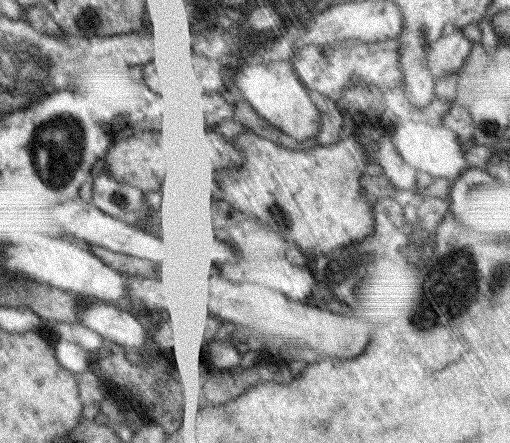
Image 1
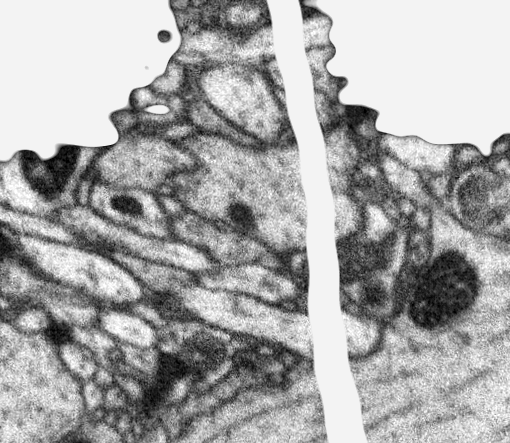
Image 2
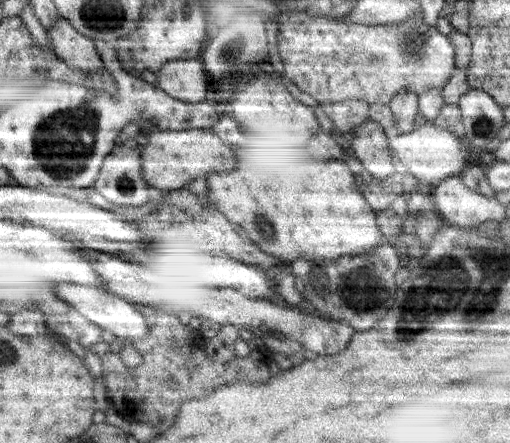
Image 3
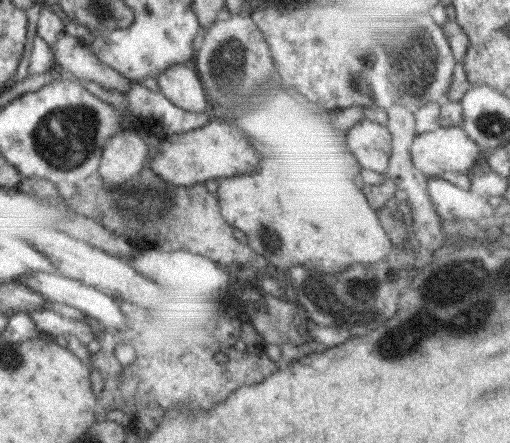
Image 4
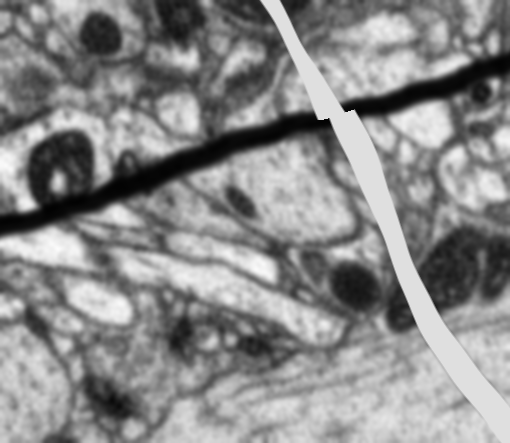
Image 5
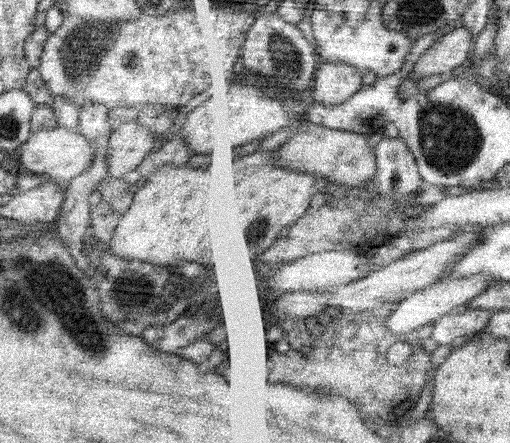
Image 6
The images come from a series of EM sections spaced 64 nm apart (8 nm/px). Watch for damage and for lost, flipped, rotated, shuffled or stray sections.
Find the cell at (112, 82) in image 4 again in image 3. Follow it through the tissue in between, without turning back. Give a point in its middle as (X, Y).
(79, 50)

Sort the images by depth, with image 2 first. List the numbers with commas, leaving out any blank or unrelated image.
2, 1, 5, 3, 6, 4

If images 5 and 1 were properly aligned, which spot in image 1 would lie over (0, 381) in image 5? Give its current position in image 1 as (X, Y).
(8, 386)

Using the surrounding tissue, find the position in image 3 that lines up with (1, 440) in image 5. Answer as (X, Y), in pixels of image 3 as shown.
(22, 441)

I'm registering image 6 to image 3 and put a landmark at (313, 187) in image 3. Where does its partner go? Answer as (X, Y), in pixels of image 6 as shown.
(188, 188)

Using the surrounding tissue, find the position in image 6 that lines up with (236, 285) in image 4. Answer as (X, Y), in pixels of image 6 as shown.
(286, 284)

